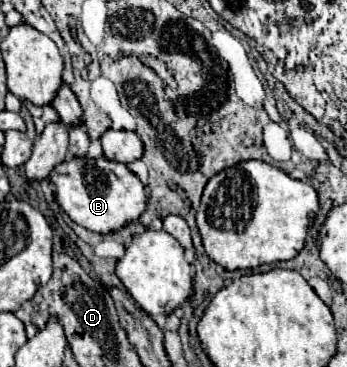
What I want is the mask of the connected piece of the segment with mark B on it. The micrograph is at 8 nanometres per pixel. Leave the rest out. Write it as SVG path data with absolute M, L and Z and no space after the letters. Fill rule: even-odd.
M74 157L72 161L60 163L48 177L56 187L58 205L70 215L70 219L94 233L114 233L140 219L146 211L146 187L144 183L124 165L106 157L86 159Z

